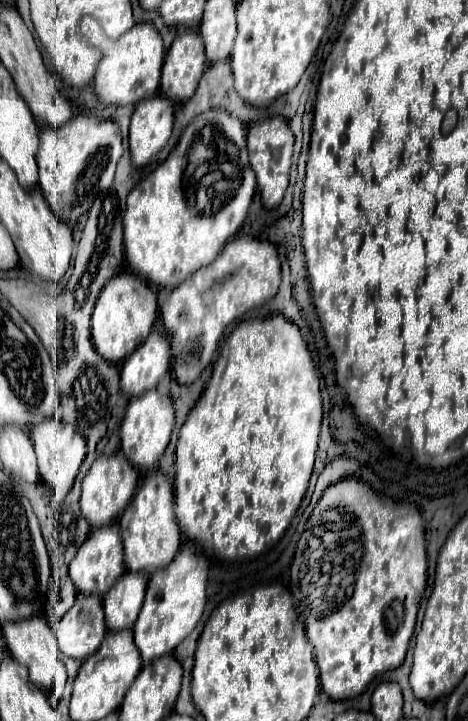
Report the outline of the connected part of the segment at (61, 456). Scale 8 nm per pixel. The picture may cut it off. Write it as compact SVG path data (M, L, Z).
M44 420L40 424L36 424L32 430L30 430L30 438L32 438L32 444L34 444L34 450L36 450L36 458L38 458L38 472L42 476L42 482L50 488L52 496L56 502L62 502L66 498L66 494L70 492L74 480L76 480L76 474L78 474L78 468L86 456L86 442L84 442L84 436L74 428L74 426L68 426L60 420Z

